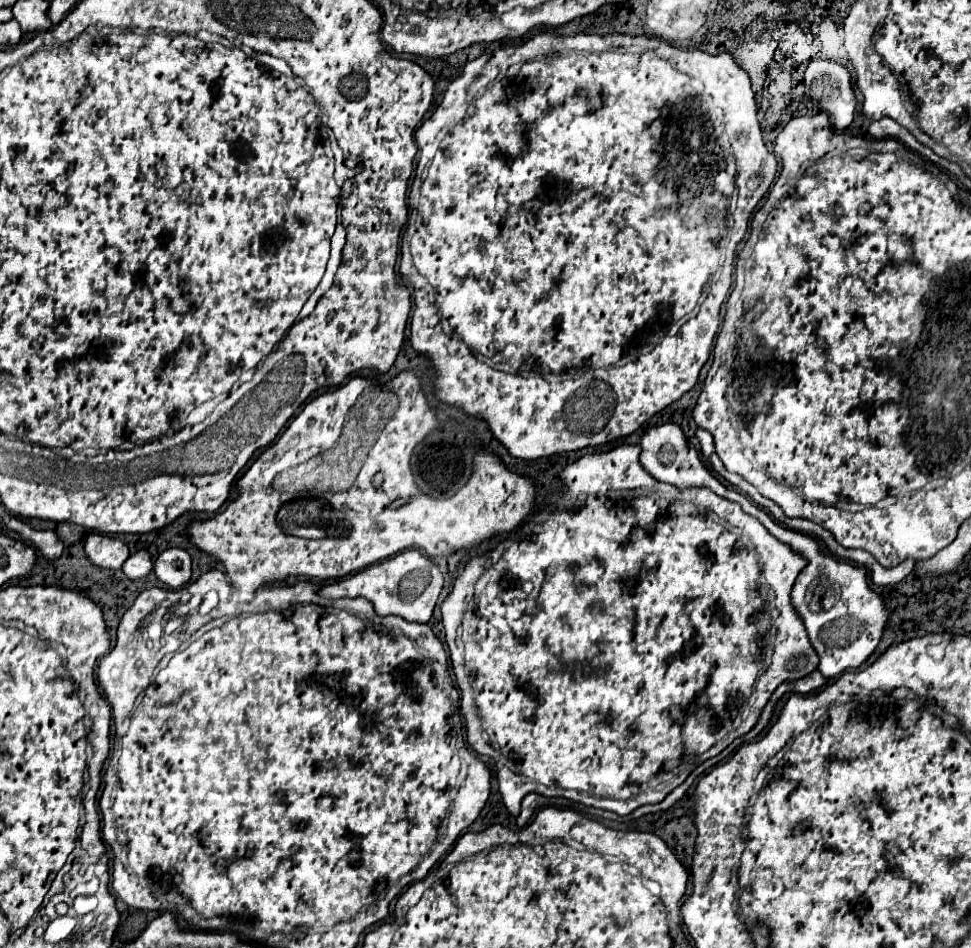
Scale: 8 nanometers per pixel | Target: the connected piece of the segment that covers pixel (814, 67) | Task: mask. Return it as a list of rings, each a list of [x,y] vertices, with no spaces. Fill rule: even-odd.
[[[813,60],[805,72],[805,86],[807,96],[817,98],[837,130],[845,130],[853,122],[857,100],[845,66],[829,60]]]

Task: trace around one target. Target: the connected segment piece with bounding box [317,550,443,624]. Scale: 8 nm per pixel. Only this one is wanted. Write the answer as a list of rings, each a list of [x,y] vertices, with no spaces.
[[[405,550],[405,552],[391,556],[389,560],[363,568],[363,570],[355,572],[353,576],[345,576],[341,580],[323,584],[317,594],[323,598],[331,598],[331,600],[345,598],[345,596],[351,596],[351,598],[363,596],[375,606],[375,612],[379,616],[395,614],[395,616],[405,618],[407,622],[427,624],[433,614],[433,608],[437,604],[441,588],[443,588],[443,576],[441,576],[439,568],[435,564],[431,564],[429,558],[425,558],[419,550]]]

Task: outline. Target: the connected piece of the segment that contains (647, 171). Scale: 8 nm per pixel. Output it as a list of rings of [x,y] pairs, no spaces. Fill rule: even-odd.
[[[541,26],[541,27],[539,27],[539,28],[537,28],[537,30],[535,30],[535,31],[533,31],[533,33],[530,33],[530,34],[529,34],[529,38],[528,38],[528,39],[527,39],[527,40],[526,40],[526,42],[525,42],[525,43],[524,43],[524,44],[522,44],[522,45],[520,45],[520,46],[517,46],[517,48],[516,48],[516,39],[510,39],[510,40],[508,40],[508,38],[505,38],[505,39],[502,39],[502,40],[501,40],[501,41],[495,41],[495,42],[499,42],[499,48],[497,48],[497,50],[491,50],[491,52],[486,52],[486,53],[485,53],[485,54],[483,54],[483,56],[481,56],[481,58],[477,58],[477,60],[475,60],[475,62],[471,62],[471,64],[467,64],[467,66],[465,66],[465,70],[463,70],[463,74],[461,74],[461,76],[459,76],[459,78],[455,78],[455,80],[453,80],[453,82],[451,82],[451,86],[449,86],[449,88],[447,88],[447,92],[445,92],[445,96],[443,96],[443,100],[441,100],[441,104],[439,104],[439,106],[437,106],[437,110],[435,110],[435,112],[433,112],[433,114],[431,114],[431,118],[429,118],[429,120],[425,120],[425,122],[423,122],[423,124],[421,124],[421,126],[419,126],[419,128],[417,128],[417,132],[415,132],[415,144],[417,144],[417,148],[419,148],[419,164],[417,164],[417,180],[421,180],[421,182],[419,182],[419,194],[417,194],[417,198],[411,198],[411,212],[413,212],[413,214],[411,214],[411,218],[409,218],[409,224],[407,224],[407,230],[405,230],[405,233],[404,233],[404,235],[403,235],[403,237],[402,237],[402,240],[401,240],[401,244],[400,244],[400,258],[399,258],[399,272],[400,272],[400,274],[405,274],[405,276],[407,276],[407,282],[409,282],[409,286],[413,286],[413,290],[415,290],[415,294],[413,294],[413,302],[415,302],[415,310],[413,310],[413,320],[411,320],[411,346],[413,346],[413,348],[415,348],[415,350],[417,350],[417,352],[419,352],[419,354],[425,354],[425,356],[429,356],[429,358],[431,358],[431,362],[433,362],[433,366],[435,366],[435,370],[437,370],[437,380],[435,380],[435,394],[437,394],[437,396],[439,396],[439,400],[443,400],[443,402],[447,402],[447,404],[451,404],[451,406],[457,406],[457,408],[463,408],[463,410],[465,410],[465,412],[467,412],[467,414],[469,414],[469,416],[481,416],[481,418],[483,418],[483,420],[485,420],[485,422],[487,422],[487,426],[489,426],[489,430],[491,430],[491,432],[493,432],[493,436],[495,436],[495,438],[497,438],[497,440],[499,440],[499,442],[501,442],[501,444],[503,444],[503,446],[505,446],[505,448],[507,448],[507,450],[509,450],[509,454],[511,454],[511,456],[515,456],[515,458],[525,458],[525,460],[535,460],[535,458],[541,458],[541,456],[551,456],[551,454],[559,454],[559,452],[569,452],[569,450],[579,450],[579,448],[587,448],[587,446],[601,446],[601,444],[605,444],[605,442],[609,442],[609,440],[615,440],[615,438],[621,438],[621,436],[627,436],[627,434],[633,434],[633,432],[635,432],[635,430],[637,430],[637,428],[639,428],[639,426],[641,426],[641,424],[643,424],[643,422],[647,422],[647,420],[649,420],[649,418],[651,418],[651,416],[653,416],[653,414],[655,414],[655,412],[659,412],[659,410],[663,410],[663,408],[665,408],[665,406],[669,406],[669,404],[671,404],[671,402],[675,402],[675,400],[679,400],[679,398],[681,398],[681,396],[683,396],[683,394],[685,394],[685,392],[687,392],[687,390],[691,390],[691,388],[693,388],[693,384],[695,384],[695,382],[697,382],[697,376],[699,376],[699,370],[701,370],[701,368],[703,368],[703,364],[705,364],[705,362],[707,362],[707,360],[709,360],[709,354],[711,354],[711,348],[713,348],[713,342],[715,342],[715,338],[717,338],[717,334],[719,334],[719,328],[721,328],[721,322],[722,322],[722,321],[721,321],[721,308],[722,308],[722,306],[723,306],[723,302],[725,302],[725,301],[726,301],[726,299],[727,299],[727,298],[728,298],[728,296],[729,296],[729,291],[730,291],[730,287],[731,287],[731,285],[732,285],[732,282],[733,282],[733,281],[732,281],[732,274],[733,274],[733,271],[734,271],[734,266],[733,266],[733,265],[734,265],[734,263],[735,263],[735,259],[736,259],[736,258],[735,258],[735,256],[736,256],[736,253],[737,253],[737,245],[738,245],[738,244],[739,244],[739,240],[741,240],[741,238],[743,238],[743,236],[745,236],[745,234],[746,234],[746,232],[747,232],[747,230],[748,230],[748,223],[749,223],[749,216],[751,216],[751,214],[752,214],[752,212],[753,212],[753,211],[754,211],[754,208],[755,208],[755,207],[756,207],[756,206],[757,206],[757,204],[758,204],[758,203],[759,203],[759,200],[761,200],[761,198],[763,198],[763,196],[765,196],[765,194],[767,194],[767,192],[769,192],[769,188],[771,188],[771,184],[773,184],[773,180],[775,180],[775,174],[777,174],[777,160],[775,160],[775,156],[773,156],[773,154],[771,154],[771,152],[769,152],[769,150],[767,150],[767,148],[765,148],[765,144],[763,144],[763,138],[761,138],[761,128],[759,128],[759,122],[757,122],[757,106],[755,106],[755,94],[753,94],[753,90],[751,90],[751,84],[749,84],[749,76],[747,76],[747,72],[745,72],[745,70],[743,70],[743,68],[739,68],[739,66],[737,66],[737,64],[735,64],[735,60],[733,60],[733,58],[731,58],[731,54],[717,54],[717,56],[711,56],[711,54],[705,54],[705,52],[701,52],[701,50],[681,50],[681,48],[675,48],[675,46],[671,46],[671,44],[667,44],[667,42],[663,42],[663,40],[657,40],[657,38],[647,38],[647,36],[629,36],[629,34],[611,34],[611,36],[589,36],[589,34],[577,34],[577,36],[563,36],[563,34],[551,34],[551,32],[547,32],[547,28],[557,28],[557,27],[552,27],[552,26]],[[665,114],[673,114],[673,124],[671,124],[671,122],[667,122],[667,120],[665,120]],[[725,235],[726,235],[726,236],[727,236],[727,240],[731,240],[731,242],[729,242],[729,248],[727,248],[727,244],[725,244],[725,246],[723,246],[723,236],[725,236]],[[723,248],[725,248],[725,250],[727,250],[727,258],[725,258],[725,264],[723,264],[723,265],[722,265],[722,266],[723,266],[723,268],[721,268],[721,272],[719,272],[719,278],[717,278],[717,280],[715,280],[715,282],[711,282],[711,278],[713,278],[713,274],[715,274],[715,270],[719,270],[719,264],[721,264],[721,260],[723,260],[723,254],[725,254],[725,252],[723,252]],[[439,310],[441,310],[441,314],[443,314],[443,318],[445,318],[445,320],[447,320],[447,322],[449,322],[449,326],[451,326],[451,331],[452,331],[452,333],[453,333],[453,334],[454,334],[454,336],[451,336],[451,334],[447,334],[447,332],[445,332],[445,330],[443,330],[443,324],[441,324],[441,322],[439,322]],[[651,326],[653,326],[653,330],[655,330],[655,328],[657,328],[657,330],[665,330],[665,328],[668,328],[668,331],[666,331],[666,335],[665,335],[665,336],[664,336],[664,338],[663,338],[663,340],[661,340],[661,342],[659,342],[659,346],[655,346],[655,348],[653,348],[653,352],[649,352],[649,354],[645,354],[645,356],[639,356],[639,358],[637,358],[637,360],[635,360],[635,362],[629,362],[629,364],[625,364],[625,366],[613,366],[613,364],[617,364],[617,362],[619,362],[619,360],[621,360],[621,358],[623,358],[623,356],[633,356],[633,354],[635,354],[635,356],[637,356],[637,354],[639,354],[639,348],[641,348],[641,346],[643,346],[643,344],[645,344],[645,342],[647,342],[647,330],[649,330],[649,328],[651,328]],[[479,356],[483,356],[483,358],[487,358],[487,360],[491,360],[491,362],[505,362],[505,364],[509,364],[509,366],[511,366],[511,368],[513,368],[513,370],[517,370],[517,372],[531,372],[531,370],[533,370],[533,372],[537,372],[537,375],[536,375],[536,373],[535,373],[535,374],[528,374],[528,375],[527,375],[527,374],[524,374],[524,376],[523,376],[523,375],[522,375],[522,374],[520,374],[520,373],[517,373],[517,374],[508,374],[508,373],[505,373],[505,372],[499,372],[499,370],[495,370],[495,366],[493,366],[493,364],[491,364],[491,366],[489,366],[489,364],[487,364],[487,362],[483,362],[483,360],[481,360],[481,358],[479,358]],[[573,366],[575,366],[575,368],[577,368],[577,366],[579,366],[579,368],[591,368],[591,370],[595,370],[595,368],[601,368],[601,366],[609,366],[609,368],[603,368],[603,370],[597,370],[597,372],[595,372],[595,374],[591,374],[591,376],[581,376],[581,378],[575,378],[575,380],[563,380],[563,382],[559,382],[559,384],[551,384],[551,382],[547,382],[547,380],[545,380],[545,378],[543,378],[543,377],[542,377],[542,376],[541,376],[541,375],[540,375],[540,374],[549,374],[549,372],[553,372],[553,374],[559,374],[559,372],[569,372],[569,370],[573,370]]]

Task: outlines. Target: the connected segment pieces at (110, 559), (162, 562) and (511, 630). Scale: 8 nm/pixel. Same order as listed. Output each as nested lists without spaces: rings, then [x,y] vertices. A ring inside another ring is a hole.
[[[89,534],[85,542],[85,554],[99,568],[119,570],[129,556],[129,548],[117,538],[105,534]]]
[[[169,548],[155,560],[155,574],[167,588],[185,586],[191,578],[191,556],[183,548]]]
[[[625,444],[625,446],[617,446],[617,448],[609,450],[609,452],[587,454],[587,456],[583,456],[583,458],[579,458],[577,462],[569,464],[569,466],[561,472],[561,480],[565,482],[565,484],[561,486],[561,494],[555,496],[553,500],[549,500],[549,504],[545,504],[539,512],[535,512],[535,514],[533,514],[535,520],[529,518],[519,530],[515,530],[515,532],[509,534],[509,538],[505,540],[505,542],[509,542],[509,548],[501,554],[501,558],[495,562],[495,566],[491,566],[487,572],[483,572],[483,570],[489,566],[493,552],[489,552],[489,554],[485,554],[485,556],[473,558],[473,560],[465,566],[463,574],[457,578],[457,582],[455,582],[455,586],[453,586],[453,590],[451,590],[451,594],[445,598],[445,602],[443,602],[443,606],[441,606],[441,612],[443,612],[443,626],[445,626],[445,640],[447,640],[447,646],[449,646],[451,666],[453,666],[455,678],[457,678],[457,686],[459,686],[459,690],[461,690],[461,712],[463,712],[465,722],[467,722],[467,740],[469,740],[471,748],[473,748],[477,754],[493,758],[495,762],[495,776],[497,775],[497,780],[499,780],[499,792],[501,792],[501,796],[503,796],[503,802],[505,802],[507,810],[509,810],[513,816],[519,814],[519,810],[521,810],[521,800],[523,800],[529,792],[537,792],[537,794],[543,794],[543,796],[565,796],[565,798],[569,798],[569,800],[573,800],[573,802],[581,802],[581,804],[585,804],[585,806],[595,806],[595,808],[603,808],[603,810],[617,812],[619,816],[631,814],[635,808],[639,808],[639,806],[643,806],[643,804],[655,804],[655,802],[661,802],[661,800],[663,800],[673,788],[677,788],[677,786],[685,780],[685,776],[693,770],[693,768],[687,768],[685,772],[681,772],[685,766],[693,764],[695,760],[697,760],[697,764],[699,764],[699,762],[703,762],[703,760],[707,760],[707,758],[711,758],[711,756],[717,756],[717,754],[719,754],[723,748],[727,748],[737,736],[743,736],[745,732],[749,732],[749,730],[755,726],[755,722],[757,722],[757,718],[759,718],[759,714],[761,714],[761,708],[763,708],[765,702],[769,700],[771,692],[773,692],[781,682],[803,678],[803,676],[807,676],[809,672],[813,672],[813,670],[817,668],[817,660],[819,660],[819,658],[817,658],[813,646],[809,644],[807,632],[805,632],[805,628],[803,628],[799,616],[795,614],[795,610],[793,610],[791,604],[789,604],[789,592],[791,592],[791,586],[793,586],[797,574],[803,570],[803,566],[805,566],[807,562],[805,562],[799,554],[791,552],[791,548],[789,548],[787,544],[783,544],[783,542],[779,542],[777,538],[773,538],[773,536],[765,530],[765,526],[763,526],[759,520],[755,520],[753,516],[745,514],[745,512],[741,510],[739,504],[735,504],[735,502],[731,502],[731,500],[725,500],[725,498],[717,496],[715,492],[711,492],[711,490],[707,490],[707,488],[695,488],[695,490],[679,492],[679,490],[675,490],[671,484],[667,484],[667,486],[659,486],[659,490],[643,490],[643,488],[641,488],[641,486],[645,484],[643,480],[649,478],[651,474],[647,474],[647,472],[641,468],[641,464],[639,464],[639,452],[641,452],[641,446]],[[473,586],[475,586],[475,594],[473,594],[471,606],[469,606],[469,610],[467,610],[467,596],[471,596]],[[769,588],[775,592],[775,602],[773,602],[773,598],[769,596]],[[775,604],[779,606],[779,618],[775,620],[773,658],[771,658],[771,664],[769,664],[767,670],[765,670],[767,646],[769,646],[769,642],[771,642],[771,634],[767,632],[767,626],[771,628],[771,622],[773,622],[773,618],[777,616]],[[751,694],[755,696],[751,714],[747,716],[745,722],[741,722],[741,720],[745,718],[745,708],[747,708],[747,702],[749,702],[749,696],[751,696]]]

